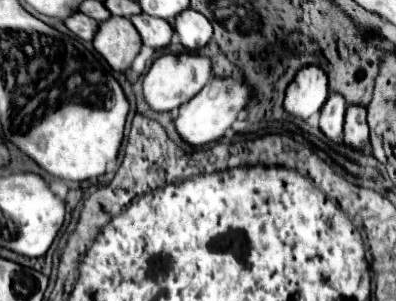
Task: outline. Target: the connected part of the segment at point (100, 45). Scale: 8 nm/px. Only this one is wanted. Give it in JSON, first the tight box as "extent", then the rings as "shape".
{"extent":[94,16,142,72],"shape":[[[112,16],[100,24],[94,36],[94,48],[116,72],[126,72],[138,56],[142,42],[128,18]]]}

